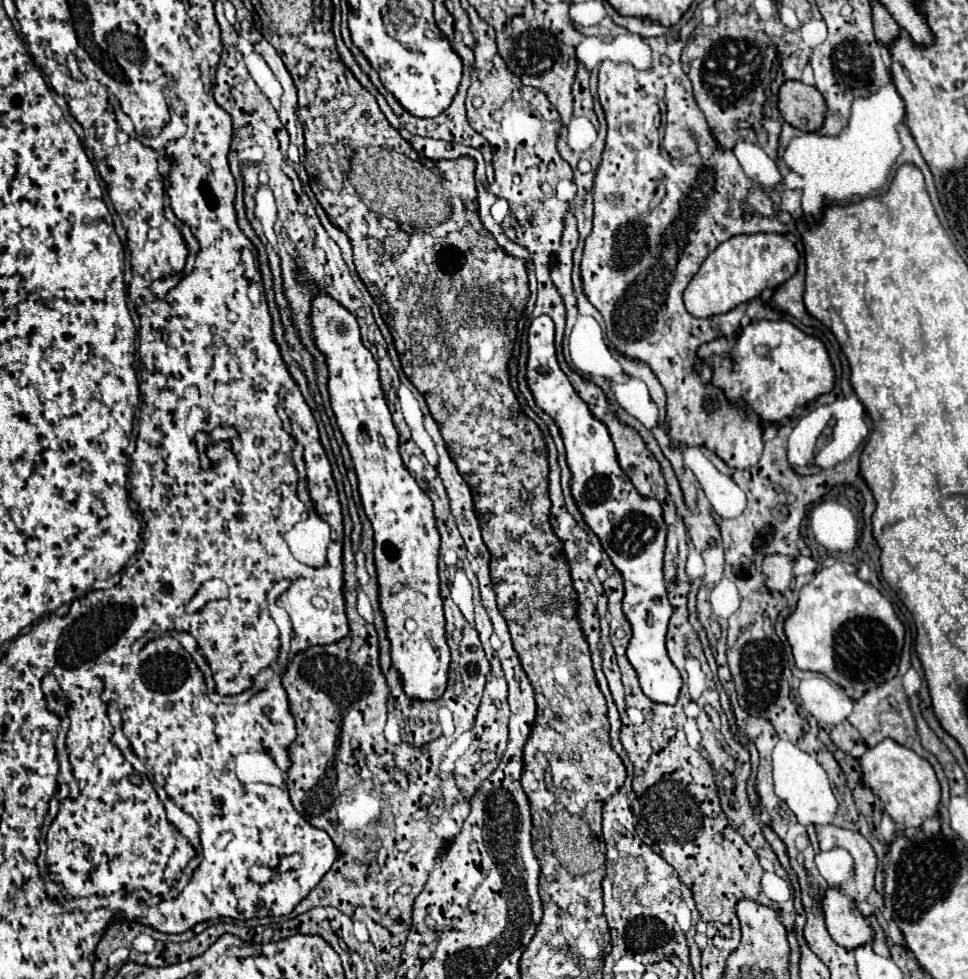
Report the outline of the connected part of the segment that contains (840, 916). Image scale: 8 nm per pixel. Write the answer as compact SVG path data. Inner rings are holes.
M827 889L823 899L823 913L827 931L833 941L845 949L855 949L875 939L869 919L863 917L853 899L837 889Z

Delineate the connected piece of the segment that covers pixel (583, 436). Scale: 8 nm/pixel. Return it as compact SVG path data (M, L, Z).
M549 315L535 317L529 327L529 359L527 381L537 405L549 413L561 429L567 465L573 473L571 491L581 509L587 525L597 533L605 553L613 565L621 571L625 581L623 613L633 627L633 637L627 647L627 657L637 671L643 693L657 703L675 705L681 691L681 675L671 663L665 649L667 623L673 607L665 593L663 583L663 551L667 525L663 521L661 503L657 499L643 499L625 471L619 467L611 435L595 415L591 415L587 403L571 387L571 381L561 371L555 355L555 325Z

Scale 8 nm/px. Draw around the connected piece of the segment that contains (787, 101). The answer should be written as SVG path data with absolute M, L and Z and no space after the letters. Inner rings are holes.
M787 81L779 89L779 111L789 125L801 131L819 131L827 105L815 87L801 81Z

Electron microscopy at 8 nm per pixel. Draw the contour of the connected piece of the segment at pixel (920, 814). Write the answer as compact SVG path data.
M893 739L881 741L861 757L863 783L871 787L885 803L885 811L893 821L905 827L921 827L923 819L935 817L941 801L941 785L931 763L919 757L915 751L895 743Z

